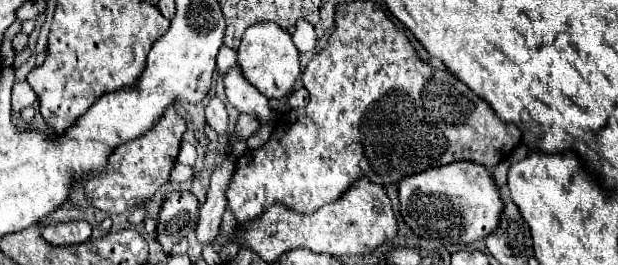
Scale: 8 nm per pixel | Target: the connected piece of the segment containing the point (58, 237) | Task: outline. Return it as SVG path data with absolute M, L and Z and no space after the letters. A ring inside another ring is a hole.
M88 221L58 223L42 229L42 237L52 245L78 245L88 241L90 235L92 235L92 227Z

